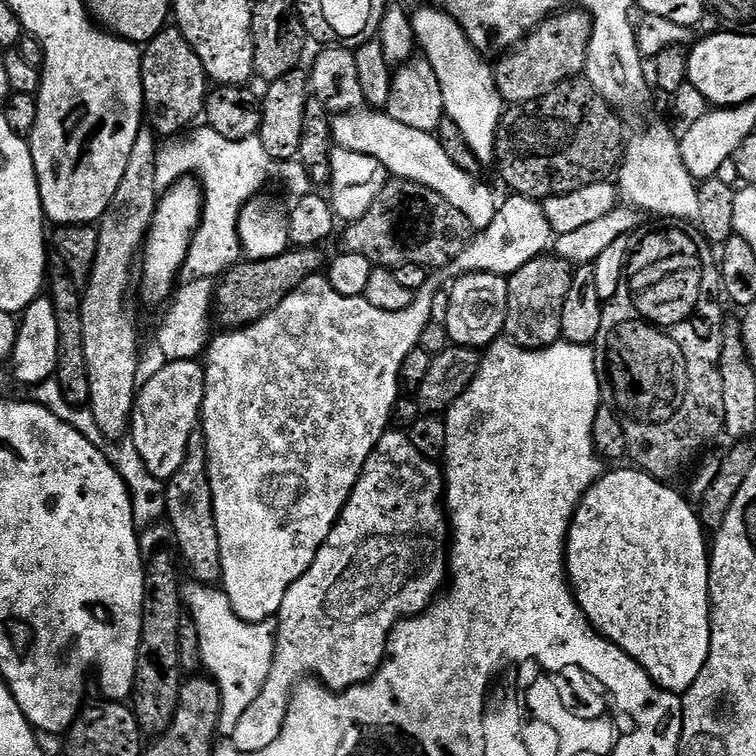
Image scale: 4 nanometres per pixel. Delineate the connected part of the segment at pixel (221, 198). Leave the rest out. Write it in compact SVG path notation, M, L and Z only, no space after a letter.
M206 124L200 127L193 129L182 142L172 140L163 143L157 149L155 166L155 182L161 194L177 181L196 173L194 171L206 174L202 180L205 192L203 218L192 236L182 273L188 280L212 280L239 263L242 249L237 226L241 210L263 189L261 187L276 166L258 134L242 140L230 140Z

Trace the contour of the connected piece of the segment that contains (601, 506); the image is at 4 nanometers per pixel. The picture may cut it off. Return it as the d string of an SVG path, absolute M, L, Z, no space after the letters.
M635 466L627 467L620 468L617 472L605 471L604 475L590 486L584 500L577 506L568 531L566 545L568 578L572 585L572 592L576 596L577 602L580 603L580 609L584 611L593 628L601 636L618 645L630 658L637 660L648 672L648 677L660 688L665 688L668 692L683 694L688 691L690 686L694 686L694 682L698 678L698 674L702 674L702 670L706 666L706 658L710 654L710 634L712 633L712 603L708 597L710 544L707 539L704 541L706 529L700 523L697 509L693 505L691 508L665 481L656 479L648 472L641 472Z

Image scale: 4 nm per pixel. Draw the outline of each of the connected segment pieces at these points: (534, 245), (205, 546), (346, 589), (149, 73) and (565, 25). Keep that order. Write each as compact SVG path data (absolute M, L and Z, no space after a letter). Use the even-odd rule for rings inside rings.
M509 195L509 200L499 205L494 214L494 222L490 222L490 226L486 226L477 231L472 237L472 241L466 246L466 250L462 250L462 254L458 254L458 258L453 260L450 265L450 271L453 277L459 278L469 272L489 272L490 274L498 274L505 278L514 275L518 270L522 270L522 266L526 266L526 262L543 257L544 251L549 251L550 245L554 240L554 233L550 222L546 218L543 207L530 196Z
M193 438L193 440L190 442L190 446L188 447L188 453L186 454L186 462L182 462L182 466L180 469L172 475L172 479L170 483L168 484L168 510L166 513L166 520L169 520L170 523L172 523L172 532L174 535L176 535L176 540L178 543L180 543L180 552L179 555L182 557L184 555L184 560L186 563L188 563L188 568L190 571L193 572L195 579L199 581L199 583L205 585L205 586L212 586L217 583L217 581L220 580L220 551L218 550L218 526L216 525L216 522L214 520L214 502L212 501L212 491L210 490L210 482L208 481L208 452L204 448L204 442L203 439L200 438Z
M389 430L385 432L381 440L374 446L374 450L368 455L366 466L362 470L358 482L353 486L352 493L342 510L342 514L337 518L336 525L332 527L328 541L318 550L310 570L306 570L306 574L302 574L302 578L298 578L298 582L294 582L294 586L290 586L290 590L286 590L286 598L282 598L282 606L278 613L280 624L278 623L275 627L276 654L272 659L270 674L266 678L258 698L254 698L254 702L250 702L250 706L246 706L246 710L242 710L242 714L235 717L234 723L236 725L232 728L231 747L237 748L242 754L254 754L258 750L266 750L266 746L272 745L278 739L278 734L282 734L284 729L292 694L305 678L319 678L327 687L333 690L352 688L355 684L365 684L368 680L371 680L387 657L388 639L394 630L394 626L399 620L407 620L410 616L416 616L420 612L426 611L432 605L432 601L441 595L449 576L450 517L446 511L446 485L441 465L435 460L418 454L418 449L414 447L414 442L410 442L407 431Z
M175 26L165 27L155 38L149 40L142 52L142 82L144 83L144 110L147 123L152 123L161 137L172 138L183 128L191 129L201 119L204 101L210 91L210 81L198 54L186 42Z
M583 10L576 12L561 11L543 20L533 32L528 33L515 48L505 51L500 61L494 64L497 88L509 105L531 104L534 100L543 100L544 95L559 89L564 81L579 77L588 61L588 43L592 37L592 17Z

